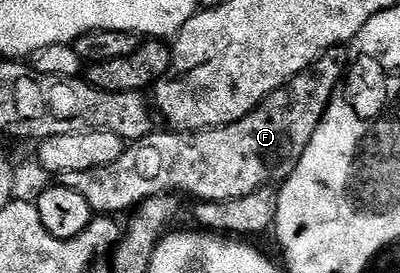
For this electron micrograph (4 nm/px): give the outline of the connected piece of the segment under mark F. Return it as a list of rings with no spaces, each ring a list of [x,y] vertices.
[[[343,47],[331,48],[309,68],[266,96],[253,112],[246,114],[246,118],[224,128],[206,128],[203,132],[153,130],[145,140],[129,143],[122,158],[118,158],[118,162],[110,162],[110,166],[98,166],[98,170],[78,170],[78,174],[62,174],[58,178],[59,187],[78,190],[78,194],[90,202],[93,213],[128,214],[145,200],[161,194],[193,196],[191,199],[196,202],[227,202],[234,198],[246,198],[246,194],[254,194],[254,190],[283,185],[290,174],[294,174],[306,146],[310,146],[310,138],[314,138],[314,130],[318,130],[328,103],[344,78],[347,62],[348,54]]]

